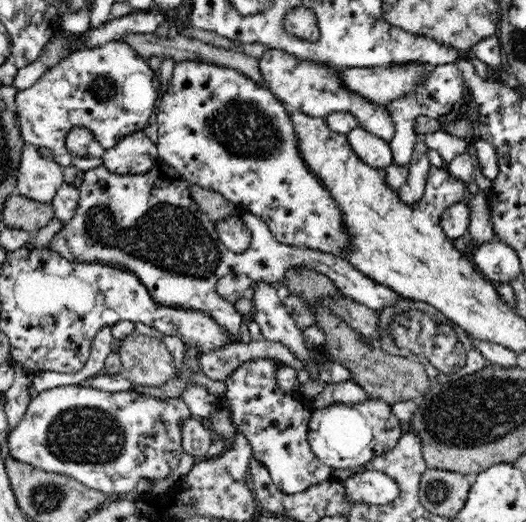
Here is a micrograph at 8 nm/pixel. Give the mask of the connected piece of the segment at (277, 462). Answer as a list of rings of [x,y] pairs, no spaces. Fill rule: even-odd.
[[[270,358],[248,360],[239,365],[235,371],[225,379],[226,392],[223,395],[228,403],[227,410],[233,426],[244,434],[253,448],[253,457],[268,469],[273,483],[286,494],[304,492],[321,481],[332,478],[333,468],[322,463],[311,450],[307,440],[308,422],[312,413],[312,397],[302,398],[300,392],[290,395],[278,385],[276,380],[277,361]]]

